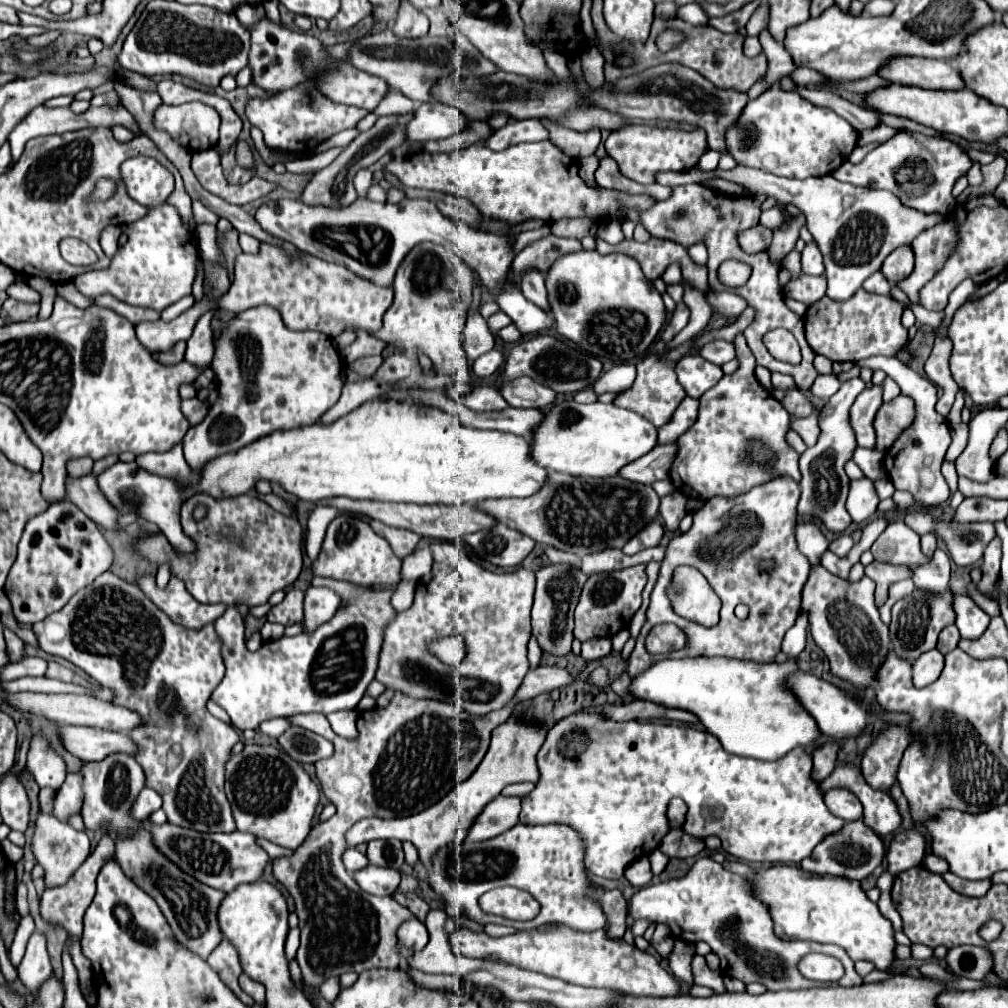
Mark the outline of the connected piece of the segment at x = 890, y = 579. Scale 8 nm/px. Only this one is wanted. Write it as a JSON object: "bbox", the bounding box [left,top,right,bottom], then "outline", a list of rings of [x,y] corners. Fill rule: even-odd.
{"bbox":[866,561,914,607],"outline":[[[872,561],[866,567],[866,575],[876,583],[876,607],[880,607],[886,597],[888,597],[888,587],[896,581],[908,579],[910,571],[914,567],[906,567],[906,565],[886,565],[880,561]]]}

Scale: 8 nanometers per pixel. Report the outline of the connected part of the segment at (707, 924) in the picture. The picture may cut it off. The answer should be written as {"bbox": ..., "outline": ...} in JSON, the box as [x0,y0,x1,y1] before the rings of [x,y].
{"bbox":[628,857,862,991],"outline":[[[700,857],[694,867],[680,879],[662,881],[658,885],[648,885],[638,891],[628,905],[628,911],[634,919],[654,919],[654,923],[666,923],[674,937],[688,943],[706,941],[712,951],[720,957],[720,971],[728,977],[736,977],[748,983],[762,983],[770,991],[784,991],[784,989],[808,989],[820,987],[822,983],[814,983],[798,975],[796,963],[806,953],[830,953],[838,957],[846,969],[846,975],[838,981],[842,987],[860,985],[862,977],[854,971],[854,961],[846,951],[838,945],[822,945],[814,943],[808,945],[804,941],[784,941],[774,933],[774,921],[766,903],[756,897],[754,885],[736,875],[726,871],[720,863],[710,857]]]}

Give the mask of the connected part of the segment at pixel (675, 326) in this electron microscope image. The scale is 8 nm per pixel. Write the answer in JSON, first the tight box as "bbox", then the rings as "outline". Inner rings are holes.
{"bbox":[662,303,690,341],"outline":[[[684,303],[676,305],[676,311],[670,315],[670,319],[662,331],[662,339],[670,341],[672,337],[676,337],[688,325],[688,319],[690,319],[690,309]]]}

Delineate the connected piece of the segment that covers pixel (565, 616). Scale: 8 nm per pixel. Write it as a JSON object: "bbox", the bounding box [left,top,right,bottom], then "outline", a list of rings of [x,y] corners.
{"bbox":[532,565,586,657],"outline":[[[548,565],[536,573],[536,593],[532,607],[532,635],[536,637],[542,651],[550,655],[564,657],[572,651],[572,631],[574,631],[574,607],[586,575],[570,565]]]}

